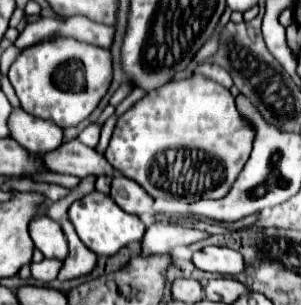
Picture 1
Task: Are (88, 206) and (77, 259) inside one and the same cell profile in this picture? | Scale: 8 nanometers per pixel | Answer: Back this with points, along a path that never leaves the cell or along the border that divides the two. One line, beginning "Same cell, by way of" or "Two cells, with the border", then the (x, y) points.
Two cells, with the border (67, 215), (70, 222), (74, 225), (76, 234), (93, 253), (97, 254), (97, 257)

